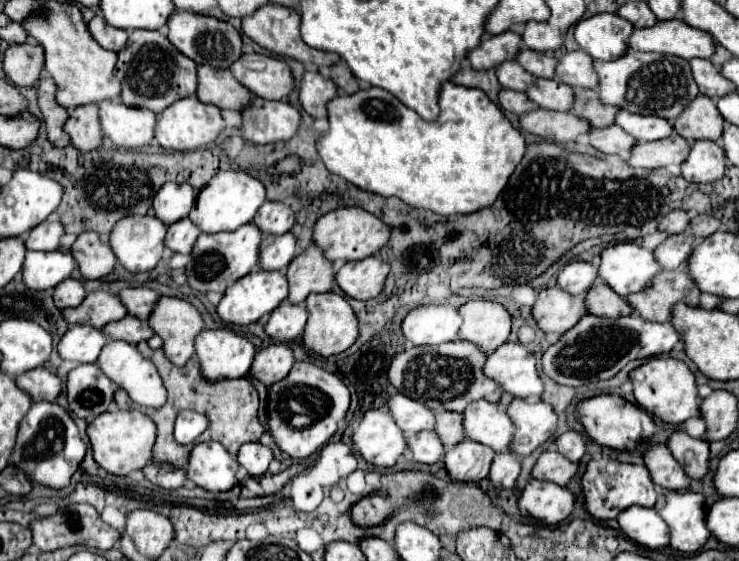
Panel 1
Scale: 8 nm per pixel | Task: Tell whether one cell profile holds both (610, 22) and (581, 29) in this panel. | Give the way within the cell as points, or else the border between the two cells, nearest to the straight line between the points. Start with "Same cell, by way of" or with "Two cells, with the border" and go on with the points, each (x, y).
Same cell, by way of (595, 22)

